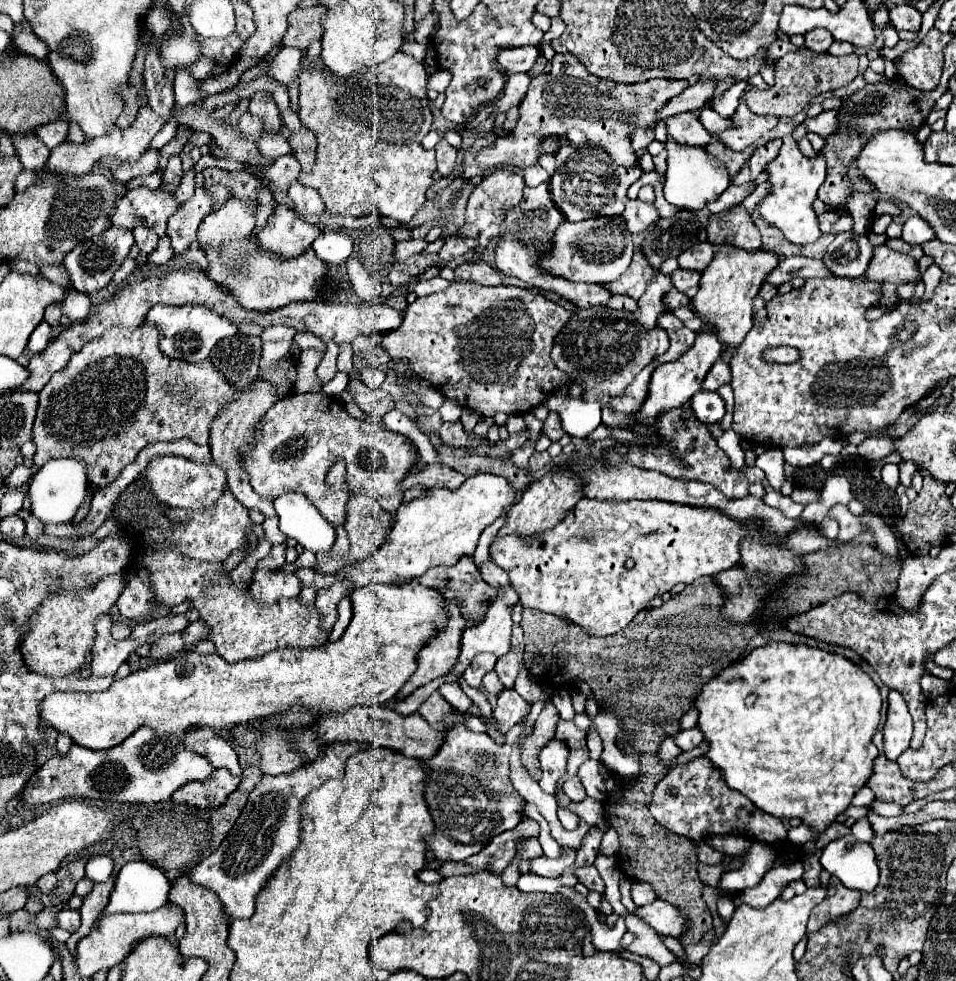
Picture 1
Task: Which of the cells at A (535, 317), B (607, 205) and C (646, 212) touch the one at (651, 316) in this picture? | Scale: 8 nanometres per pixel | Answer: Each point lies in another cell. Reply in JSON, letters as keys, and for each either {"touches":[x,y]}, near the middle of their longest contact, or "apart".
{"A":"apart","B":"apart","C":"apart"}

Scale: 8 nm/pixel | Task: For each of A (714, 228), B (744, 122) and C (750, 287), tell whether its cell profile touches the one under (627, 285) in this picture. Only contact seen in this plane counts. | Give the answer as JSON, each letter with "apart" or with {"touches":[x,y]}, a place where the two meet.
{"A":"apart","B":"apart","C":"apart"}

